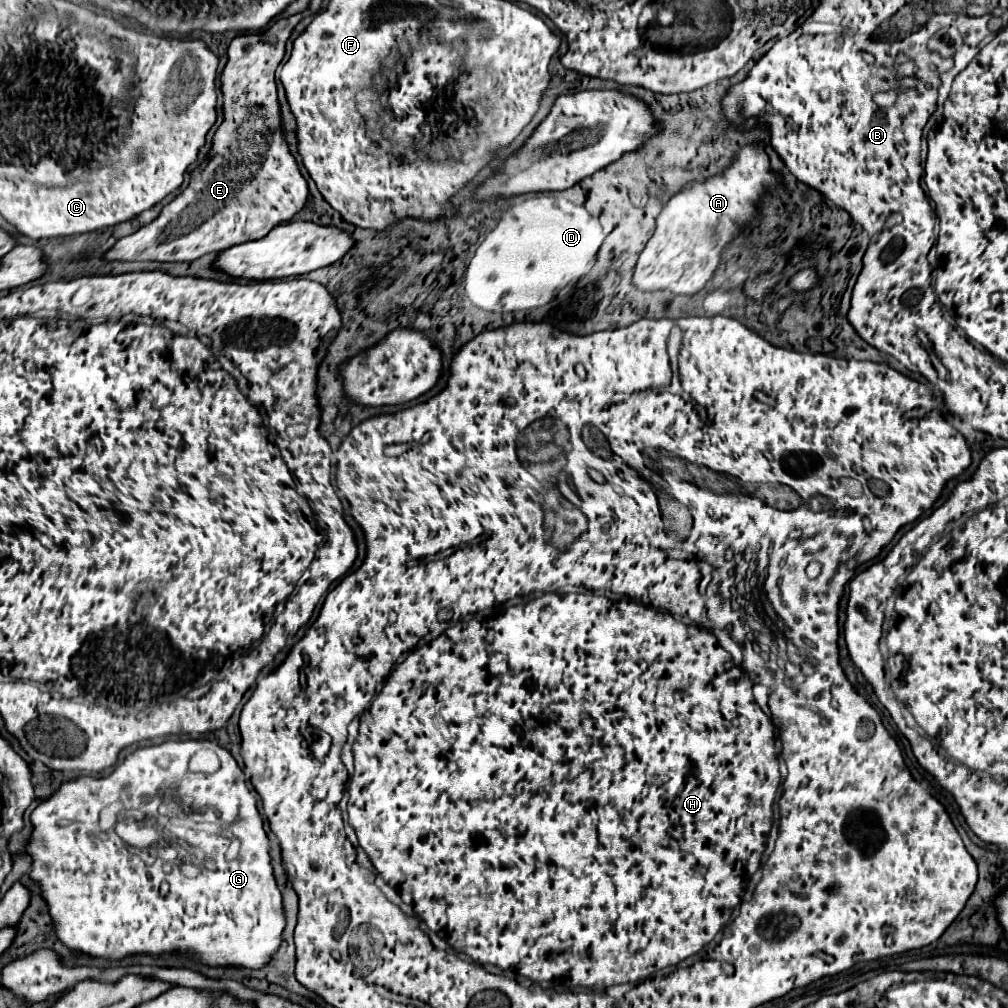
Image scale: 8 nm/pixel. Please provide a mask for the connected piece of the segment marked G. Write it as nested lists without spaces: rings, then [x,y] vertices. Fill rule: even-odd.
[[[188,739],[138,749],[108,777],[80,777],[64,783],[50,799],[32,811],[30,819],[34,825],[32,839],[26,847],[32,855],[30,877],[40,883],[58,939],[70,949],[108,959],[122,959],[128,953],[142,951],[158,955],[162,951],[180,949],[196,953],[208,965],[242,965],[248,969],[264,967],[276,953],[286,921],[282,913],[282,895],[272,875],[268,837],[256,809],[256,799],[246,787],[244,771],[231,753],[219,744]],[[116,801],[123,805],[119,815],[128,814],[138,822],[155,819],[165,833],[182,838],[189,848],[209,854],[205,859],[213,859],[216,869],[202,869],[196,877],[186,877],[178,867],[164,873],[162,861],[148,865],[140,853],[116,833],[100,831],[98,811]],[[170,813],[177,821],[168,822]],[[164,881],[168,883],[166,893],[160,891]]]

